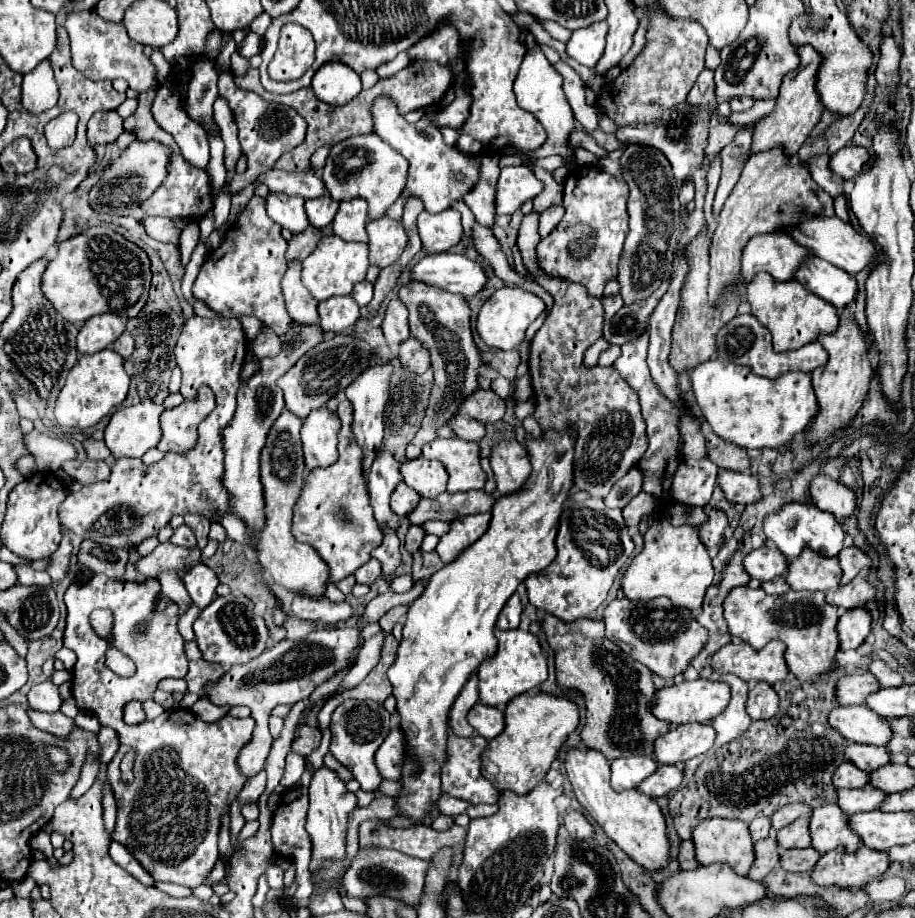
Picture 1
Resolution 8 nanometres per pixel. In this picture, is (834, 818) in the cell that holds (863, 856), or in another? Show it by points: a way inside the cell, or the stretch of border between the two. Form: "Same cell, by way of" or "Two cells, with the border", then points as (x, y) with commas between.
Two cells, with the border (821, 854), (827, 853), (828, 851), (837, 849), (841, 846), (844, 846), (847, 852), (852, 852), (856, 851), (856, 849), (862, 844)

